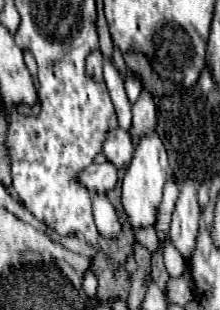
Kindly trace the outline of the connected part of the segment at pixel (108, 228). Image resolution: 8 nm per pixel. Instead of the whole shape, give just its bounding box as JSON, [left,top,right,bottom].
[91,195,121,237]

